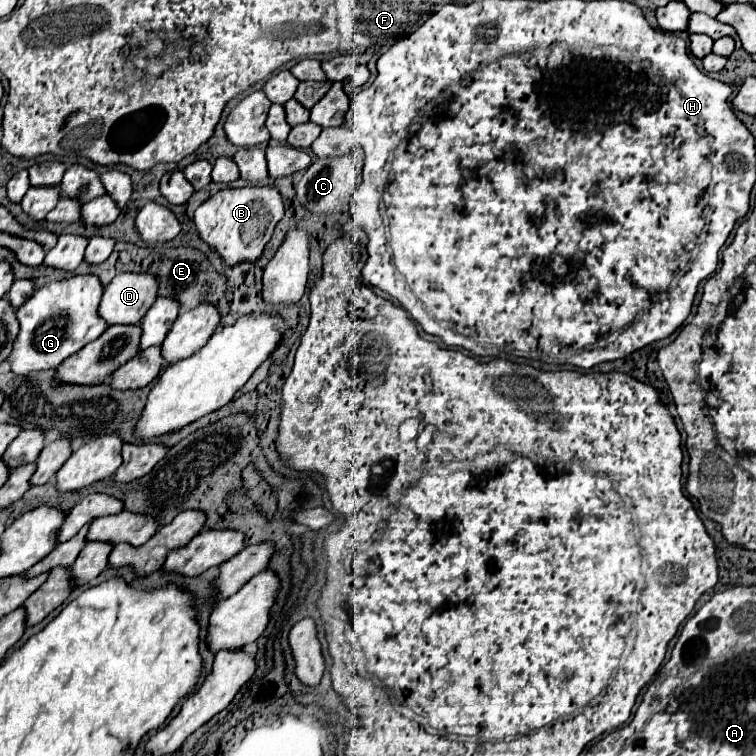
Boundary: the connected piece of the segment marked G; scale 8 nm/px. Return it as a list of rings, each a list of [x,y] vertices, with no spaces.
[[[76,274],[64,280],[54,280],[44,284],[30,296],[18,310],[20,334],[14,342],[14,350],[10,354],[12,372],[18,376],[26,376],[34,370],[48,370],[60,366],[66,358],[82,350],[88,342],[94,342],[108,328],[106,320],[100,318],[98,306],[104,286],[92,274]]]

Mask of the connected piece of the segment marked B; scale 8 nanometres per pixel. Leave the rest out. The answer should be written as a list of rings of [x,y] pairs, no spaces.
[[[244,186],[224,188],[202,202],[194,212],[198,234],[204,242],[216,248],[216,252],[228,262],[238,264],[242,260],[256,262],[268,244],[274,226],[284,216],[284,202],[274,186]]]

